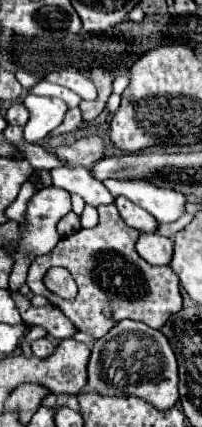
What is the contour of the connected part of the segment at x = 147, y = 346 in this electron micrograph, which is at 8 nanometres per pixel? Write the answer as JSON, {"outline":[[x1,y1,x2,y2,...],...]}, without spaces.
{"outline":[[122,320,116,322,108,334,102,338,94,340,92,344,92,354,88,360,88,382,86,390,94,390,98,394,110,394,110,396,136,396,146,402,152,402,154,408,158,410,170,410,178,402,178,364,176,356,168,344,168,338,144,322,136,320]]}

